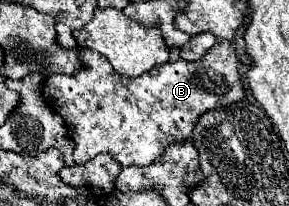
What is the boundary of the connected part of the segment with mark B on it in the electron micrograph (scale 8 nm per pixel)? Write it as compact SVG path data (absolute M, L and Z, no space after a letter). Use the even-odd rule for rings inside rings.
M219 41L219 43L215 43L213 49L209 49L209 53L205 53L205 57L201 57L201 61L193 61L193 63L191 63L191 61L179 59L179 61L175 61L175 63L159 65L159 69L153 69L153 71L149 71L149 73L145 73L145 75L141 75L141 77L135 77L135 79L117 75L117 73L111 69L109 61L107 61L101 53L97 53L97 51L79 49L79 59L83 61L83 63L81 63L81 71L77 71L75 75L55 73L55 75L51 75L51 77L45 81L45 85L43 85L43 97L45 97L47 105L49 105L55 113L59 113L59 115L63 117L65 127L67 127L71 139L75 141L75 153L73 153L73 157L75 157L75 163L77 163L77 165L85 165L85 161L91 161L93 157L97 157L97 155L101 155L101 153L109 153L109 155L111 155L119 165L123 165L123 167L125 167L125 165L151 165L153 161L157 161L157 157L161 157L163 149L167 149L169 145L175 145L175 143L181 143L181 141L187 141L187 139L189 139L189 135L191 135L191 131L193 131L193 125L197 123L197 119L199 119L201 113L211 111L211 109L219 109L219 107L225 107L225 105L229 105L229 103L235 103L235 101L241 101L241 99L243 99L243 85L241 85L241 75L239 75L239 69L237 69L239 59L237 59L235 51L231 49L231 43L229 43L229 41Z

